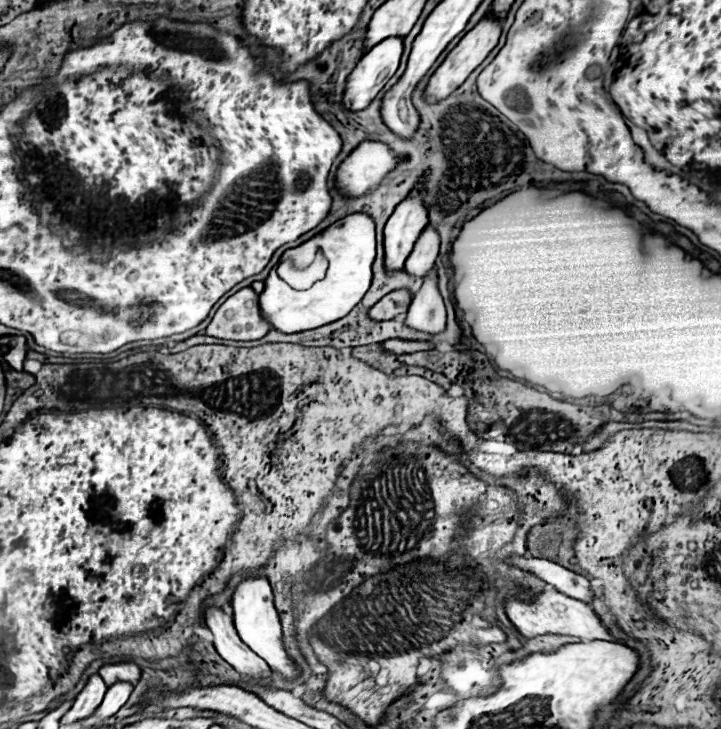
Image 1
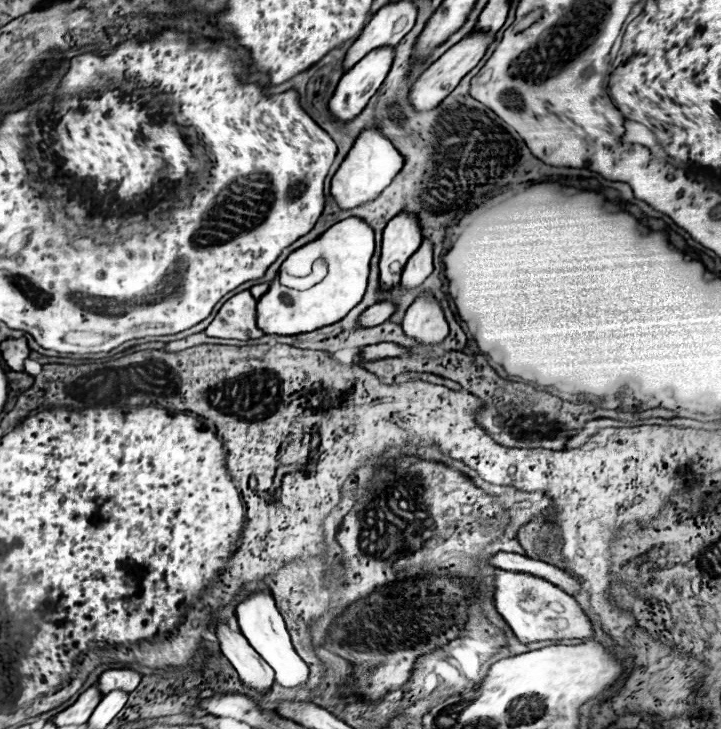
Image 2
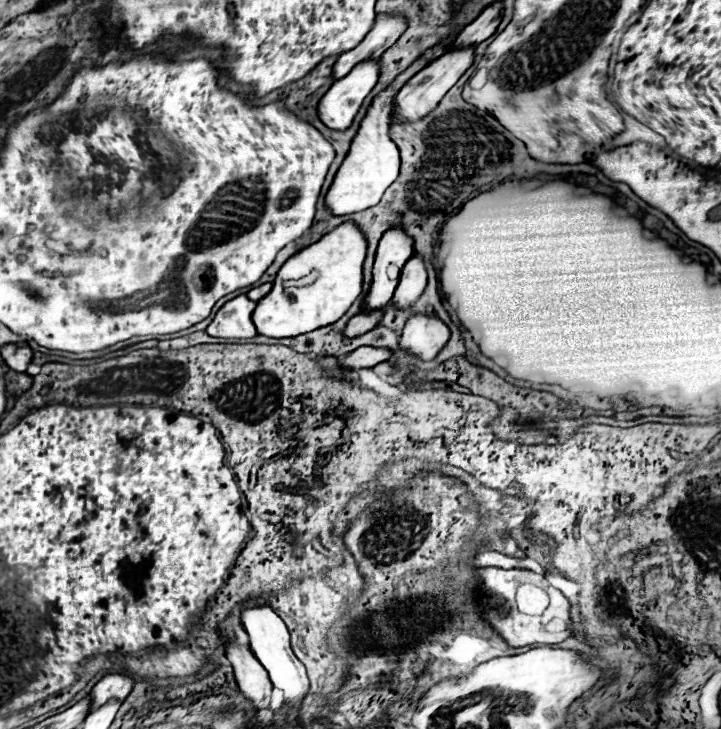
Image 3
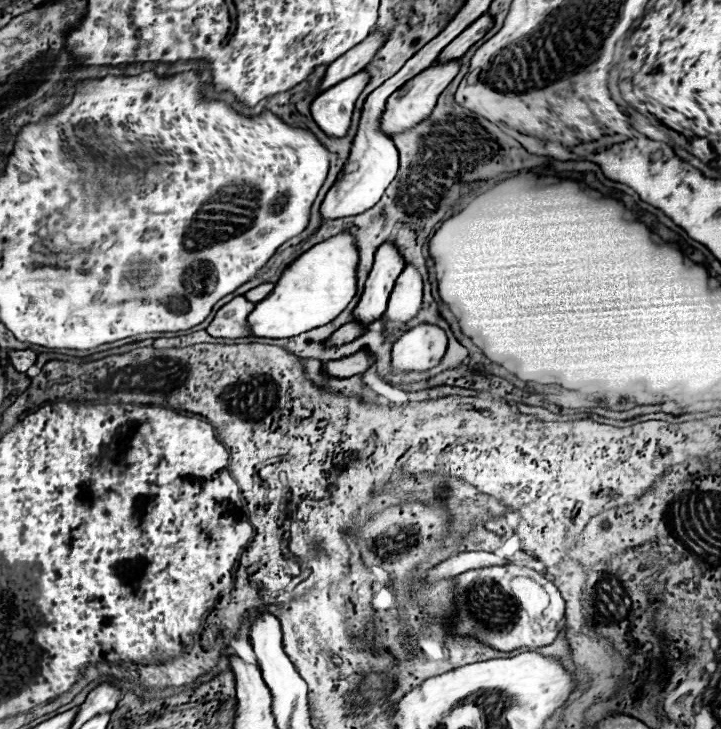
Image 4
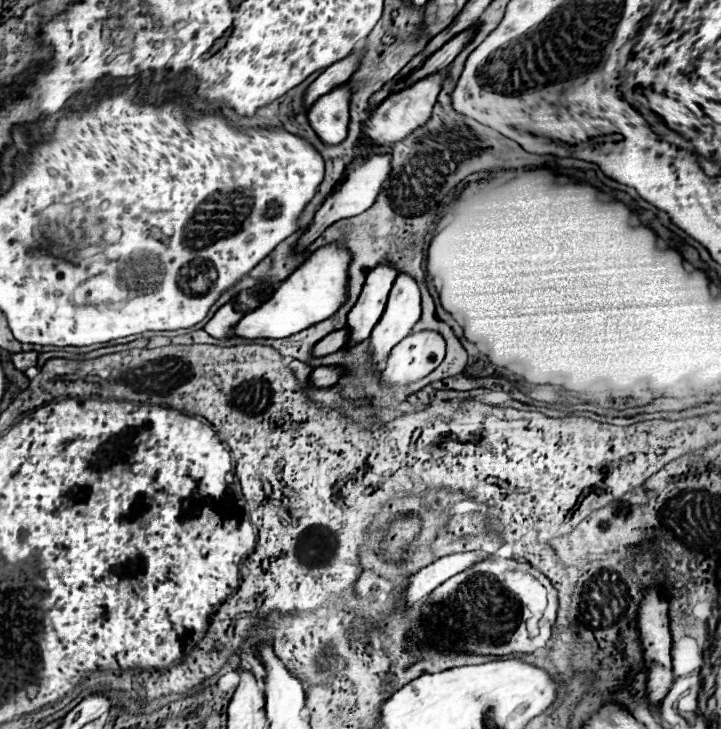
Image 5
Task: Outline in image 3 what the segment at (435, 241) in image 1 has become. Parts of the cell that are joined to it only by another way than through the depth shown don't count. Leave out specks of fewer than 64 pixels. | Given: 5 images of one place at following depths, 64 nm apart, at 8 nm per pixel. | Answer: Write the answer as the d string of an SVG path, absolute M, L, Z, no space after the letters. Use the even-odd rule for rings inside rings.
M414 254L404 264L404 270L400 274L400 282L394 292L394 304L398 308L412 308L426 286L426 278L428 278L428 272L426 272L424 256Z

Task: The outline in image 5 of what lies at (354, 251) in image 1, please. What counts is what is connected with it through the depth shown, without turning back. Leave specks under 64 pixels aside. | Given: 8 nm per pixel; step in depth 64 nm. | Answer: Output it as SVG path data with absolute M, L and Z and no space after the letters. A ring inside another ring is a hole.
M340 244L324 246L310 254L304 264L300 264L292 276L288 276L274 292L272 296L262 302L256 310L248 312L240 326L234 328L234 334L238 338L288 338L292 334L298 334L300 330L306 330L308 326L314 326L318 322L328 320L344 302L348 300L348 268L352 262L352 254L348 254L348 248Z

